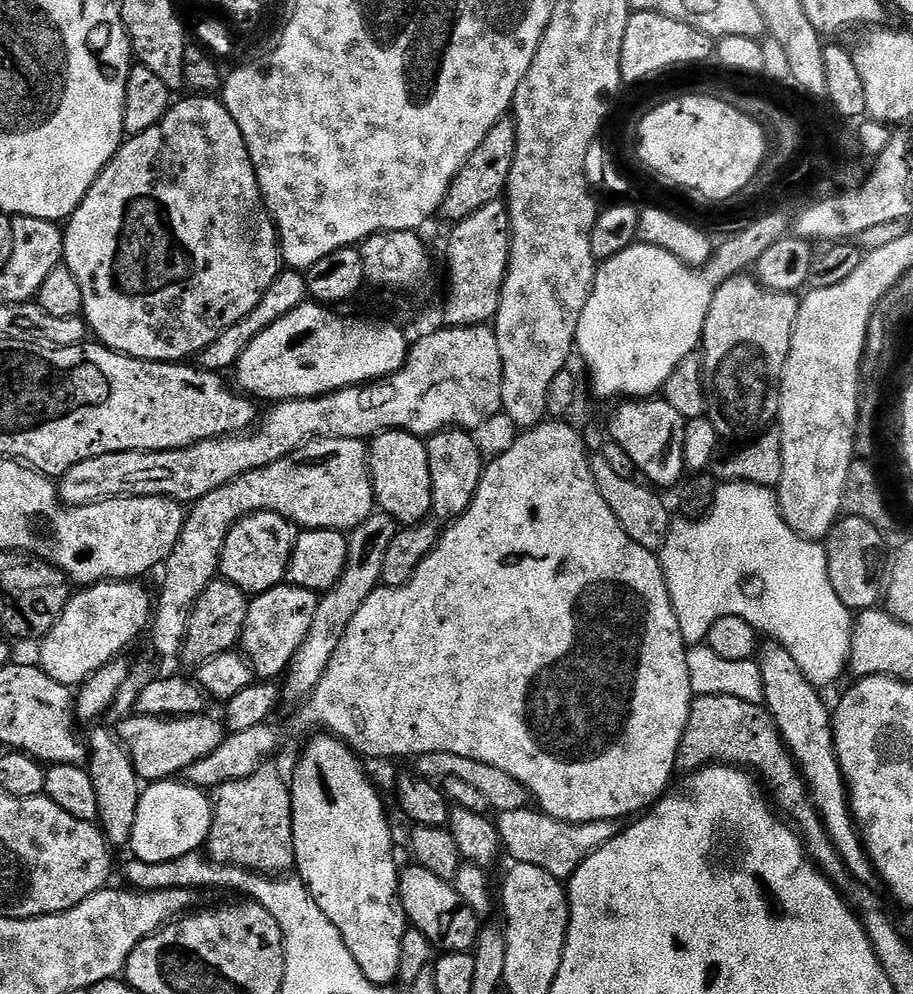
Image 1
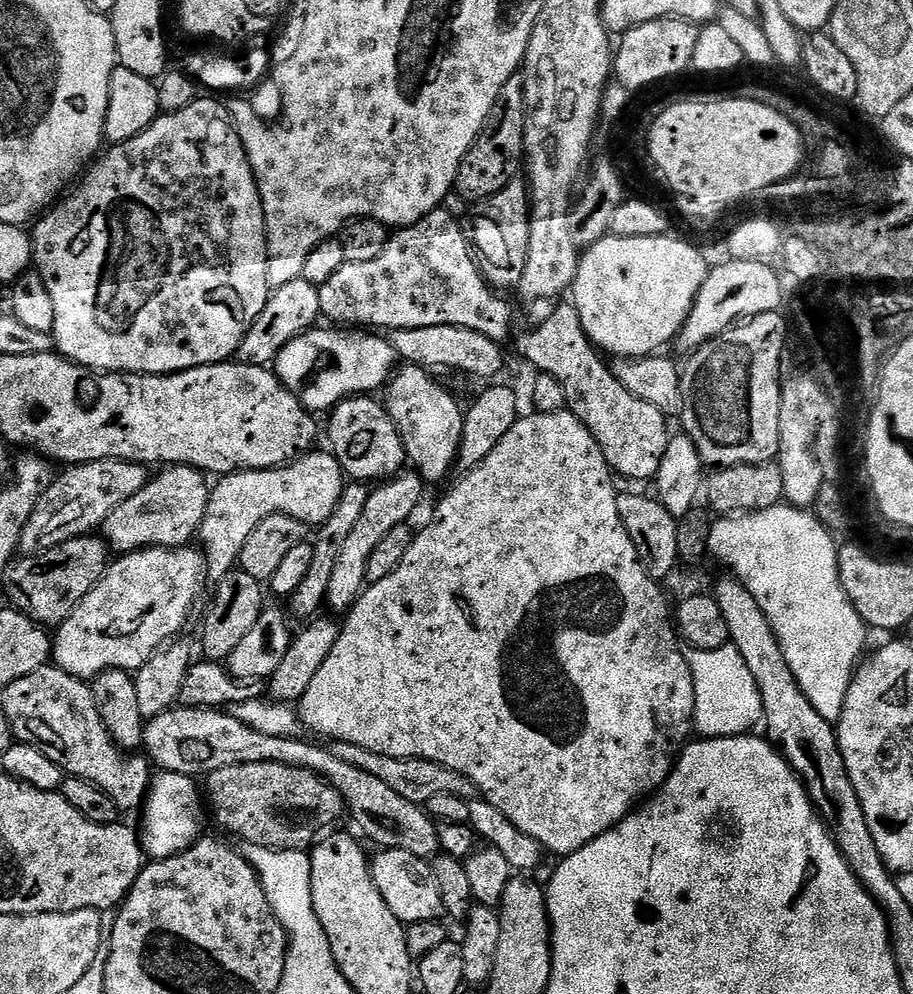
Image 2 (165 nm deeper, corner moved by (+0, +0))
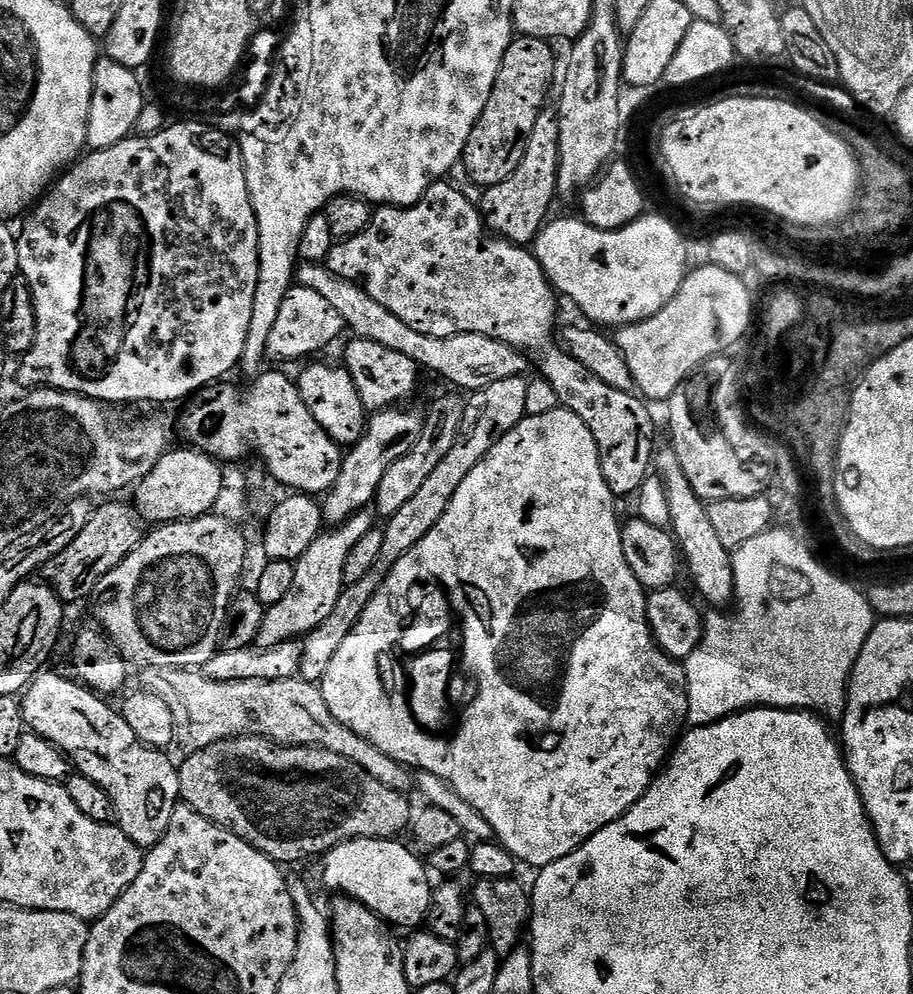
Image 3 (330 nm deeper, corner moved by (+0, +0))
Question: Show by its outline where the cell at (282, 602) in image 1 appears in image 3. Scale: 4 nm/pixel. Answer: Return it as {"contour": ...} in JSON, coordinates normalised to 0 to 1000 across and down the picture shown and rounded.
{"contour":[[[437,409],[413,414],[404,422],[396,441],[392,446],[384,448],[377,455],[375,473],[370,477],[370,485],[366,485],[364,492],[353,499],[353,510],[355,512],[355,526],[367,529],[382,523],[389,515],[400,514],[411,504],[414,497],[414,489],[418,486],[418,480],[423,473],[436,465],[458,445],[460,434],[464,428],[461,415],[438,414]]]}

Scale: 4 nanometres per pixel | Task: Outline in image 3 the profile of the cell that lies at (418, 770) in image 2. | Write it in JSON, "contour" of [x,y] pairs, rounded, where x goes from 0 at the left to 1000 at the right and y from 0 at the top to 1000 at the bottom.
{"contour":[[[186,672],[166,674],[161,677],[165,695],[171,696],[186,710],[186,718],[191,718],[192,747],[202,752],[203,758],[216,757],[226,751],[234,751],[234,746],[251,744],[257,740],[286,740],[292,744],[304,746],[309,751],[340,751],[361,755],[361,759],[375,759],[375,763],[383,763],[388,771],[396,771],[401,779],[407,780],[418,791],[427,791],[427,795],[450,798],[453,793],[453,781],[444,770],[438,769],[427,759],[418,759],[414,751],[401,746],[383,730],[375,730],[366,718],[361,718],[361,710],[357,710],[357,702],[347,689],[327,682],[323,684],[306,684],[291,686],[234,686],[234,682],[226,682],[222,675],[208,672]]]}

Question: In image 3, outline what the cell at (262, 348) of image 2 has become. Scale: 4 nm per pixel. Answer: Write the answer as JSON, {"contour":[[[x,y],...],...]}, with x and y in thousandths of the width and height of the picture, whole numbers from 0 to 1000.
{"contour":[[[321,288],[315,291],[313,300],[309,304],[309,312],[304,315],[304,320],[298,329],[296,340],[291,343],[291,359],[298,362],[299,367],[311,368],[319,362],[332,363],[334,360],[342,360],[345,354],[350,354],[354,350],[359,350],[372,337],[379,334],[379,327],[375,316],[353,300],[353,296],[346,295],[338,290]]]}

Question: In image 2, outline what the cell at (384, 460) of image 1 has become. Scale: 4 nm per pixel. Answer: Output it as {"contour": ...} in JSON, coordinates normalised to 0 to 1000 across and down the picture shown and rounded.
{"contour":[[[391,396],[382,398],[367,410],[363,411],[359,423],[359,447],[368,464],[372,467],[372,472],[377,474],[378,480],[384,481],[390,485],[419,485],[428,479],[435,479],[437,475],[444,474],[445,460],[440,441],[434,432],[434,426],[425,419],[425,411],[419,405],[416,406],[403,396]]]}

